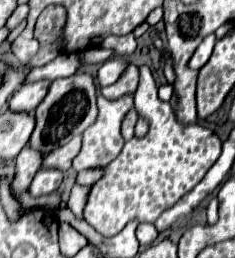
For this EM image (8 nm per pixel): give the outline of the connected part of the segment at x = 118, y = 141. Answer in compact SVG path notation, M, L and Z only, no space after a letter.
M98 95L98 117L82 135L82 151L78 153L72 165L76 171L104 167L116 159L118 151L124 145L124 139L120 135L120 123L130 107L130 95L118 101L108 101L102 95Z

